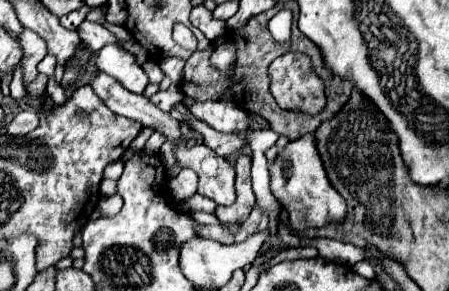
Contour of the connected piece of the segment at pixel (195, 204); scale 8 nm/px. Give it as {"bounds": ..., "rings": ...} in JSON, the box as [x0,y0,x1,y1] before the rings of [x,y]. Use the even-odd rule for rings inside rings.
{"bounds":[182,193,217,214],"rings":[[[198,193],[182,202],[185,203],[190,210],[203,211],[209,214],[213,214],[215,208],[217,207],[217,204],[215,204],[213,200],[204,197]]]}

